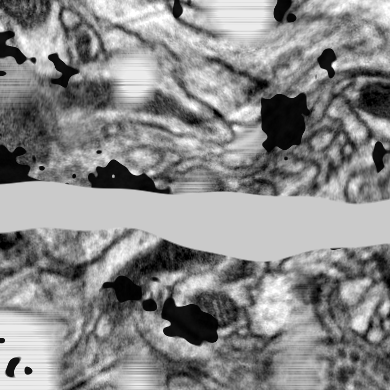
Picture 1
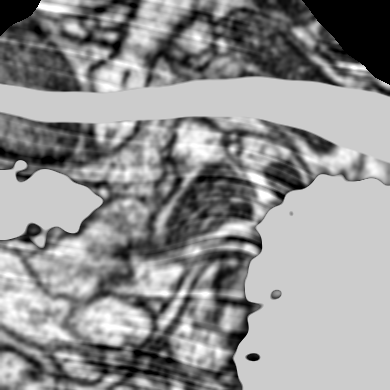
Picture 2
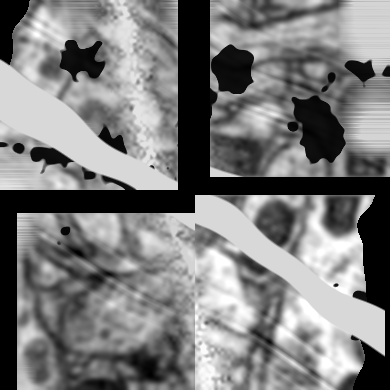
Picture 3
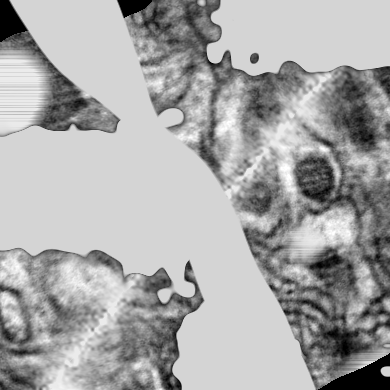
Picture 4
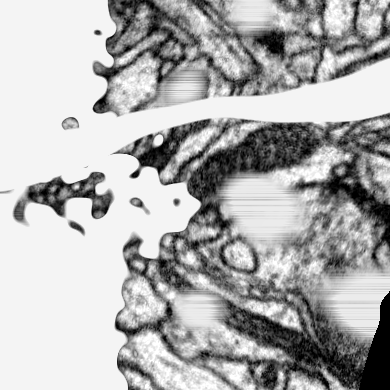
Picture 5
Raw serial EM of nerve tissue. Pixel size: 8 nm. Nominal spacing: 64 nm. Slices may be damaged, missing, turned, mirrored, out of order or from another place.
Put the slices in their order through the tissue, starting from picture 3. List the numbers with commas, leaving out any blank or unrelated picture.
3, 2, 4, 1, 5

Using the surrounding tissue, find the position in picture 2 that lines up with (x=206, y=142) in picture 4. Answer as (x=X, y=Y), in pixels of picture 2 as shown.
(x=168, y=161)

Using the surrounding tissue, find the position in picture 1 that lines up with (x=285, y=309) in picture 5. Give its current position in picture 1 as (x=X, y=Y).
(x=78, y=130)

